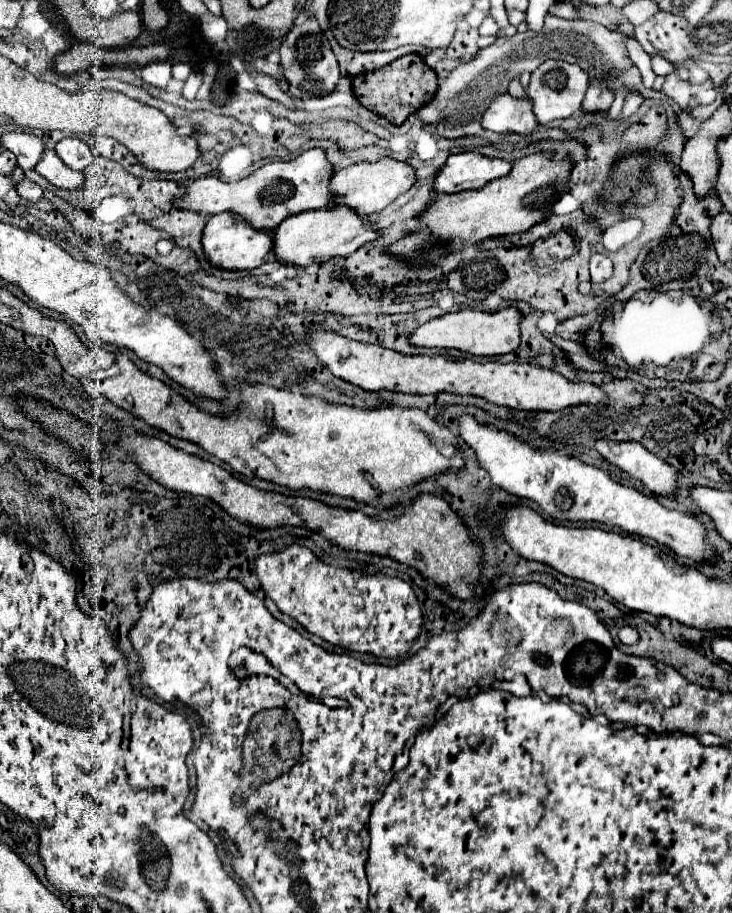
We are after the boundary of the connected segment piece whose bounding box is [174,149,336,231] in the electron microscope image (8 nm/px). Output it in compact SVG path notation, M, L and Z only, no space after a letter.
M308 149L308 151L300 153L296 159L262 165L252 175L248 175L240 181L234 181L234 183L226 183L216 175L202 177L202 179L194 181L194 185L188 187L188 193L180 201L174 201L174 205L180 209L192 209L192 211L200 211L206 215L234 211L236 215L240 215L244 221L248 221L256 229L272 231L286 217L290 217L294 213L330 205L330 201L334 197L330 191L330 179L334 175L334 171L336 171L336 167L328 161L326 151Z

